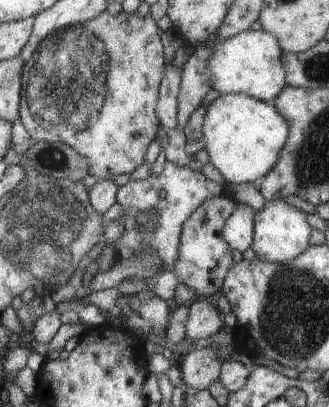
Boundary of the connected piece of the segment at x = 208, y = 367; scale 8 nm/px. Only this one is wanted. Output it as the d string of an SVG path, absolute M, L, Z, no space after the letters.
M211 346L190 349L188 354L176 359L180 368L183 388L207 389L218 380L221 373L222 360L217 358Z

